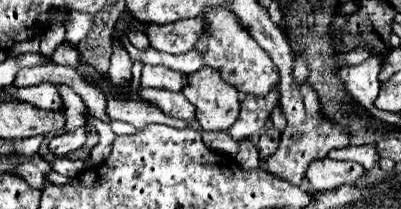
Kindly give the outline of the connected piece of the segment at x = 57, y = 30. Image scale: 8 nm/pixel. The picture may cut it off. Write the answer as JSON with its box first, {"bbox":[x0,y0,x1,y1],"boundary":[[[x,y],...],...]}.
{"bbox":[40,25,64,55],"boundary":[[[64,25],[58,27],[50,27],[40,41],[40,53],[42,55],[52,55],[52,51],[64,41]]]}

